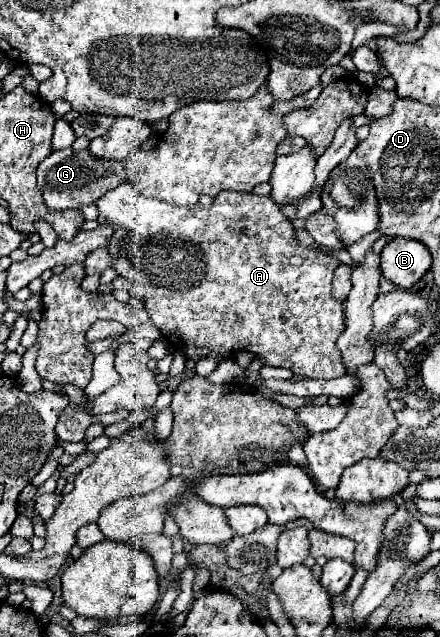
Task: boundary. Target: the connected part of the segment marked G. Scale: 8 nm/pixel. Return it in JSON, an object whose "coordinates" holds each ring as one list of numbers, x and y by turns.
{"coordinates":[[64,148,58,152,52,152,37,169,37,186,42,192,46,208,52,212,56,210,68,210,78,208,82,204,92,204,98,200,106,190,116,188,122,180,128,178,128,168,122,162,112,160,98,160,90,156,86,150,74,152,72,148]]}

